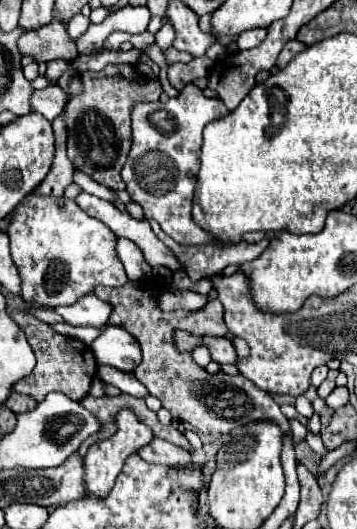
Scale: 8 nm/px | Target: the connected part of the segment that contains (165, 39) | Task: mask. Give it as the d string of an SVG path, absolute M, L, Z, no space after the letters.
M167 21L167 23L155 33L155 41L157 41L157 45L165 51L167 47L173 45L173 39L175 39L175 31L171 29L171 23Z

